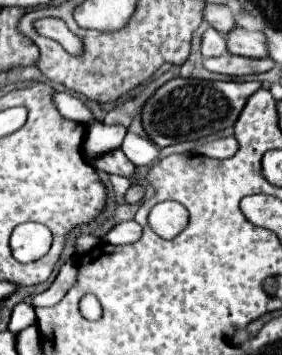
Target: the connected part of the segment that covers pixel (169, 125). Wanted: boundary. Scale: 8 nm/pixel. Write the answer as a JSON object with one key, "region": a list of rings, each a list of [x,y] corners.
{"region":[[[173,78],[167,84],[163,84],[143,106],[143,128],[159,148],[177,142],[199,140],[203,136],[231,128],[237,122],[247,100],[259,88],[261,82],[207,82]]]}

